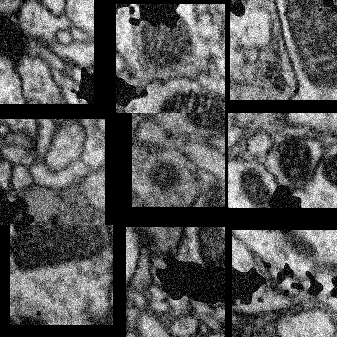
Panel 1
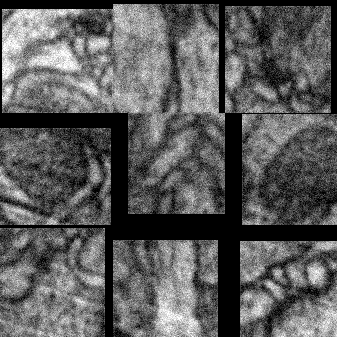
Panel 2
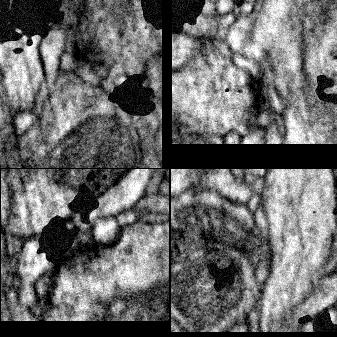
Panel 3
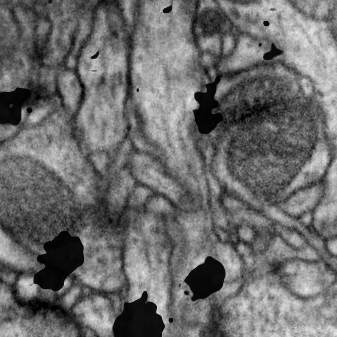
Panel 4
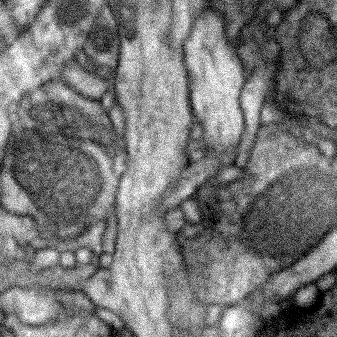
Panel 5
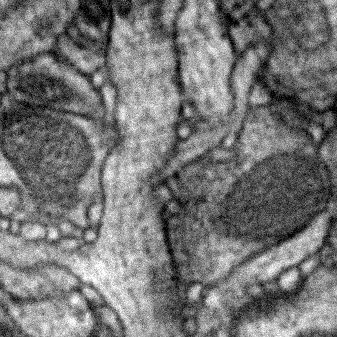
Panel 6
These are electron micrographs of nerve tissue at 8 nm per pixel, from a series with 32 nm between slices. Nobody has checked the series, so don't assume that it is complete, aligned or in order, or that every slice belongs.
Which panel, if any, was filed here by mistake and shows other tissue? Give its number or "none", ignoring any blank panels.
1

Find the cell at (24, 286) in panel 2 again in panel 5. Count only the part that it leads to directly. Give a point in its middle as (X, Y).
(35, 309)

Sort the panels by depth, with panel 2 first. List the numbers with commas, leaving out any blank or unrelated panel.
2, 4, 3, 5, 6

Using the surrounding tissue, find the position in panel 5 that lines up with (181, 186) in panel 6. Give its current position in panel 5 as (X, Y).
(195, 208)

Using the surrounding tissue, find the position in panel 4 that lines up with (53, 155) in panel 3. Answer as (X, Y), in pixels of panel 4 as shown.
(70, 195)

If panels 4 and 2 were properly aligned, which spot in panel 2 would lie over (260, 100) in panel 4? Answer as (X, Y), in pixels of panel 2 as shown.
(53, 105)

